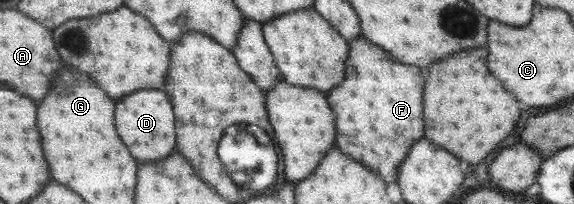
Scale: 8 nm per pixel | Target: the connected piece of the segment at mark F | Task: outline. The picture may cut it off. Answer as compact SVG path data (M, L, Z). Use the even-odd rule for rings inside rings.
M361 36L349 41L349 58L347 64L347 80L326 92L331 96L331 108L335 108L335 116L339 116L339 140L337 146L343 152L351 152L355 160L363 160L363 164L371 164L379 176L387 176L387 184L393 184L398 177L399 164L407 156L413 142L423 136L423 70L417 66L407 66L401 62L393 62L391 54L377 48L373 42Z

